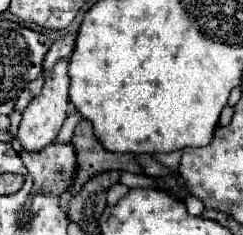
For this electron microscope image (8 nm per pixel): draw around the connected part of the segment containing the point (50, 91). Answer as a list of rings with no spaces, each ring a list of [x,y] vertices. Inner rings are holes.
[[[60,60],[50,70],[44,72],[42,92],[22,112],[22,122],[20,122],[16,138],[22,142],[24,150],[34,152],[34,150],[42,150],[44,146],[52,144],[64,124],[66,110],[68,110],[68,60]]]

